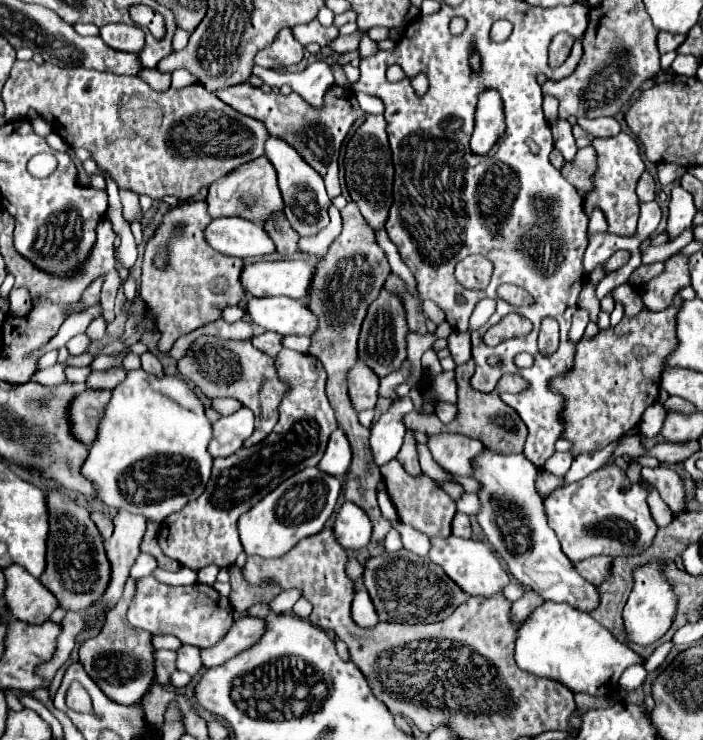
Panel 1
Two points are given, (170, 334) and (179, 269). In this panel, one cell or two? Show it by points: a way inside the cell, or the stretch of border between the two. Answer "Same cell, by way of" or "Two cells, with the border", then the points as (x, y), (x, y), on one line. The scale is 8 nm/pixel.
Same cell, by way of (171, 302), (178, 291)

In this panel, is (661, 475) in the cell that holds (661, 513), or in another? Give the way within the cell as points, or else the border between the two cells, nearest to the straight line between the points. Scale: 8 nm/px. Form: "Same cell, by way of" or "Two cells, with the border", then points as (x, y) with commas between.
Two cells, with the border (641, 477), (658, 490), (660, 498), (668, 504), (673, 512)

